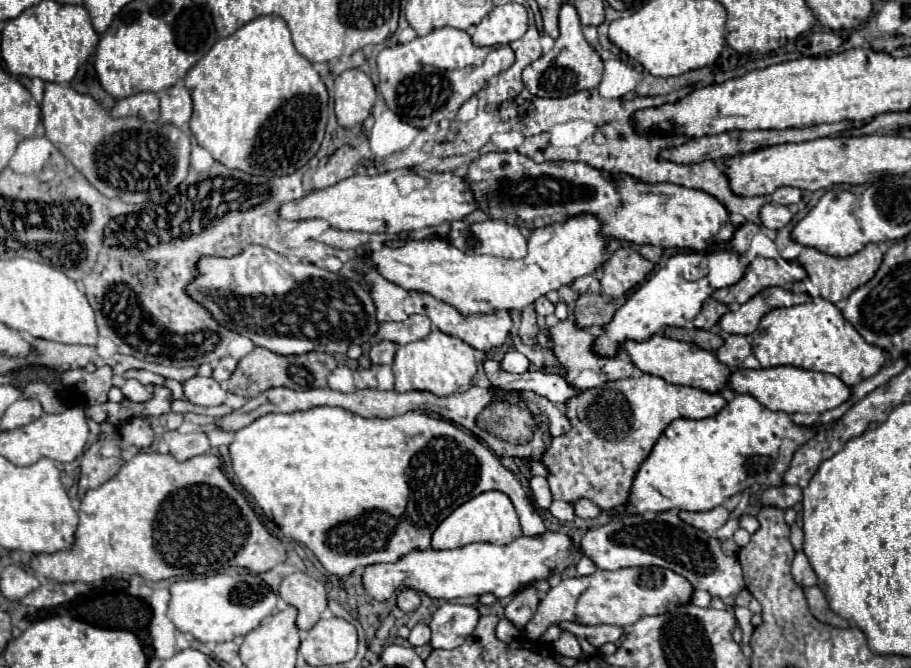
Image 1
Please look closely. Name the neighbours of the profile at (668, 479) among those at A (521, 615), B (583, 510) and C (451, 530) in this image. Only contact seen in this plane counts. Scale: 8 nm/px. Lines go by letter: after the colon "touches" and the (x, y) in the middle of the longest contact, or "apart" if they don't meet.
A: apart
B: apart
C: apart

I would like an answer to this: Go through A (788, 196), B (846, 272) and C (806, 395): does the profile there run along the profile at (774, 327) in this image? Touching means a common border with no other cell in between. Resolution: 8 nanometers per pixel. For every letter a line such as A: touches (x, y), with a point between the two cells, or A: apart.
A: apart
B: touches (826, 300)
C: touches (811, 370)

